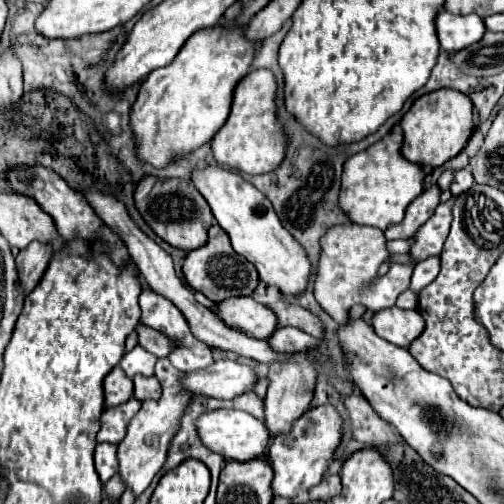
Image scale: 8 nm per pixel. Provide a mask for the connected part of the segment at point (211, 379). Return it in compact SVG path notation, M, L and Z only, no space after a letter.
M216 361L204 369L184 373L180 383L194 395L234 399L236 395L252 389L256 377L246 365L240 365L236 361Z

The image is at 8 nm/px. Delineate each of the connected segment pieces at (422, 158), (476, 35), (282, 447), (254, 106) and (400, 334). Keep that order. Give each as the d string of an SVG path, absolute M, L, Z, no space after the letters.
M438 89L418 97L410 111L402 117L400 125L404 129L402 155L420 165L440 167L448 159L456 157L468 143L474 131L474 103L466 93L456 89Z
M442 9L436 15L438 41L440 41L440 47L448 53L470 47L470 43L476 43L478 39L482 39L484 31L486 31L484 21L474 13L460 17Z
M330 405L308 409L306 415L302 415L294 423L290 433L274 437L274 443L270 447L270 465L274 469L272 479L274 497L292 501L300 495L300 491L308 491L310 487L318 485L328 469L328 461L334 455L334 449L340 443L340 437L342 437L342 419Z
M254 69L242 81L238 81L234 89L232 111L224 123L224 127L212 139L212 153L218 165L226 165L228 169L238 169L240 173L260 175L268 173L282 161L286 151L286 135L282 125L276 121L274 111L276 97L276 81L274 75L266 69Z
M388 307L380 309L372 317L372 327L378 337L408 347L424 329L424 319L418 311L406 311L400 307Z

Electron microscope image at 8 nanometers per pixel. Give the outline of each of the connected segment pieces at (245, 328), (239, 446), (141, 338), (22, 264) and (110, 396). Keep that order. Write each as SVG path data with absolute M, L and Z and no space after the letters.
M234 297L226 303L216 303L214 313L230 327L256 339L268 339L278 327L274 311L252 297Z
M214 409L206 411L196 419L196 431L204 447L222 455L226 461L250 461L250 459L264 459L264 447L268 443L268 431L262 421L252 417L246 411L236 409Z
M146 325L136 327L138 333L138 345L150 351L156 357L166 357L170 353L170 343L166 343L166 337L160 331L154 331Z
M30 243L30 247L26 247L26 251L20 251L16 255L18 283L24 291L24 295L30 295L34 291L34 287L40 283L44 271L48 269L52 253L54 253L52 247L46 247L42 243Z
M114 367L104 379L106 407L116 407L132 397L132 379L126 377L122 367Z

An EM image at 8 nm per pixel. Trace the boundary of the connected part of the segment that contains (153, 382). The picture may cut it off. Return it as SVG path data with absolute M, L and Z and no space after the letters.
M150 377L150 379L134 379L134 397L138 401L146 401L146 399L160 399L162 395L162 389L160 389L160 383L156 377Z

